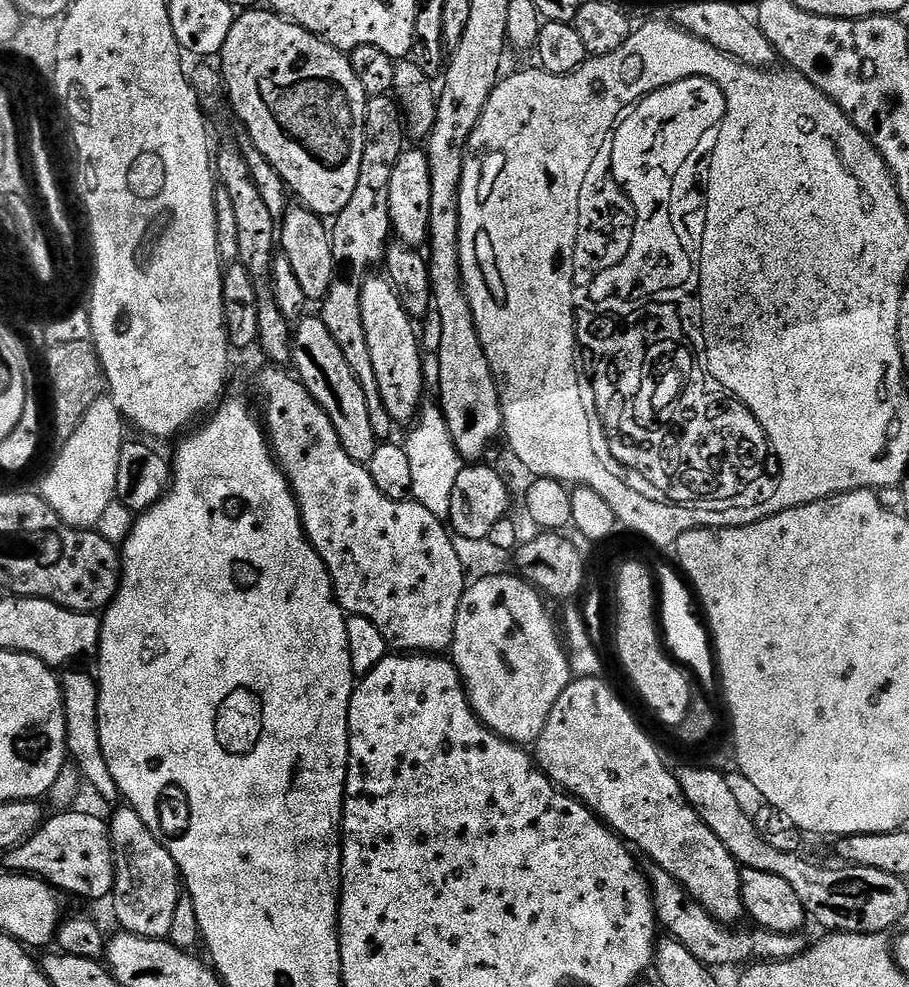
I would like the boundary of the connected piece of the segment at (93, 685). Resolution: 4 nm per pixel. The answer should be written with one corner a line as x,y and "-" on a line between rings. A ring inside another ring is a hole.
76,670
65,671
60,680
60,689
64,695
64,709
66,710
66,746
71,763
80,773
83,783
87,787
89,784
102,799
119,801
121,794
118,790
118,782
114,782
114,774
110,774
110,766
106,766
106,758
102,754
102,742
98,738
98,694
100,693
100,686
97,677
93,673
91,676
88,672
72,671

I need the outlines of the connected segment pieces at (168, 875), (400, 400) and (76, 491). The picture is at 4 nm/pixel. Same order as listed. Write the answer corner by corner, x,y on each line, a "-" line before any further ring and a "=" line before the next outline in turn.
121,806
110,816
108,833
114,854
114,886
110,905
119,927
148,940
167,938
182,891
180,869
176,867
170,850
166,850
166,846
162,846
150,830
146,830
146,822
142,822
134,809
127,806
=
369,275
362,284
362,322
366,326
370,362
374,362
378,390
382,394
382,402
386,402
386,410
393,425
411,425
420,412
420,391
424,388
424,360
420,357
420,340
412,325
415,324
413,317
402,306
387,275
376,275
=
111,395
98,397
94,406
86,410
82,422
78,422
74,434
59,445
60,453
38,488
38,495
52,508
52,515
61,524
69,524
71,528
95,529
102,538
117,546
128,539
136,517
116,499
118,454
126,439
124,428
124,415
118,406
114,406

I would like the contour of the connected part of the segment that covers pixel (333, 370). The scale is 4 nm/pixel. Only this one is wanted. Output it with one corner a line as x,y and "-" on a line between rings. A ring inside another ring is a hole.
305,315
295,325
292,364
295,375
306,386
308,393
316,399
318,406
322,406
322,410
326,410
342,442
342,450
346,450
346,454
350,454
354,462
367,466
370,458
374,458
374,450
378,443
374,426
370,426
370,406
366,406
366,394
358,378
350,370
346,358
342,358
338,342
330,338
330,330
326,330
319,315

